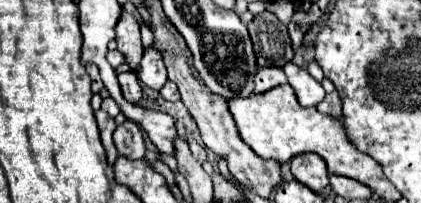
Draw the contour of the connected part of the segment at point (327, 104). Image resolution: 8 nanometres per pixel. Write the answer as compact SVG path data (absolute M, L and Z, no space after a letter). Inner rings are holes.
M330 92L324 96L324 100L316 106L322 114L330 114L334 118L342 118L342 100L336 92Z

